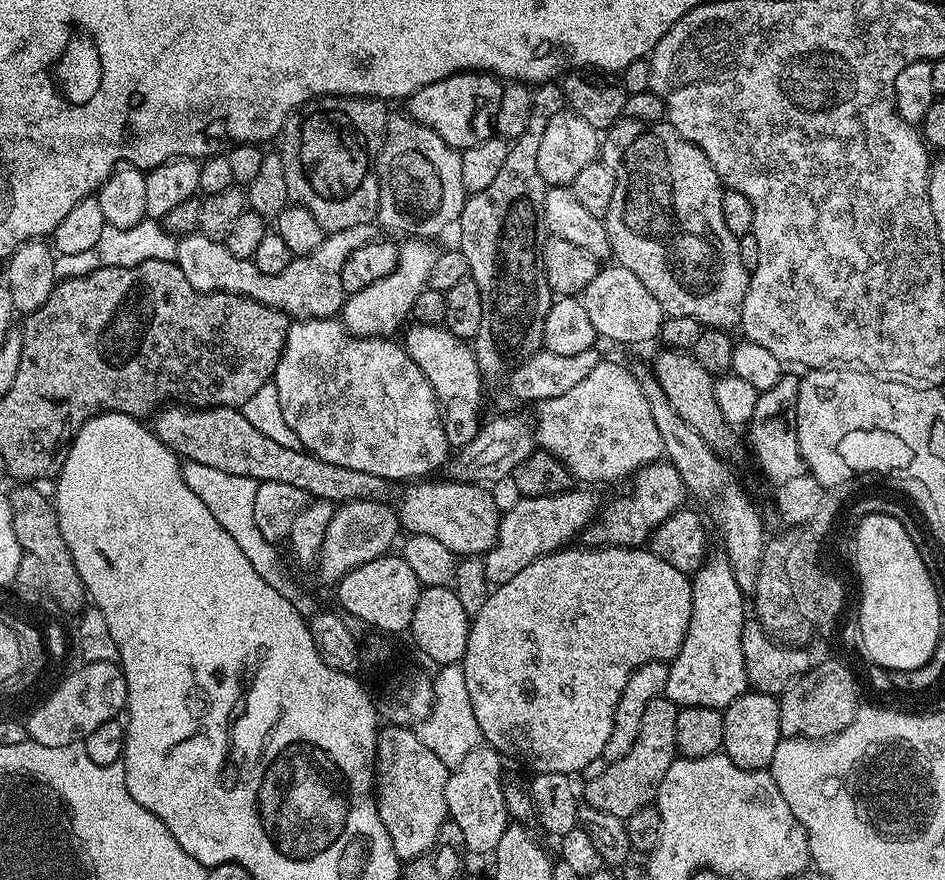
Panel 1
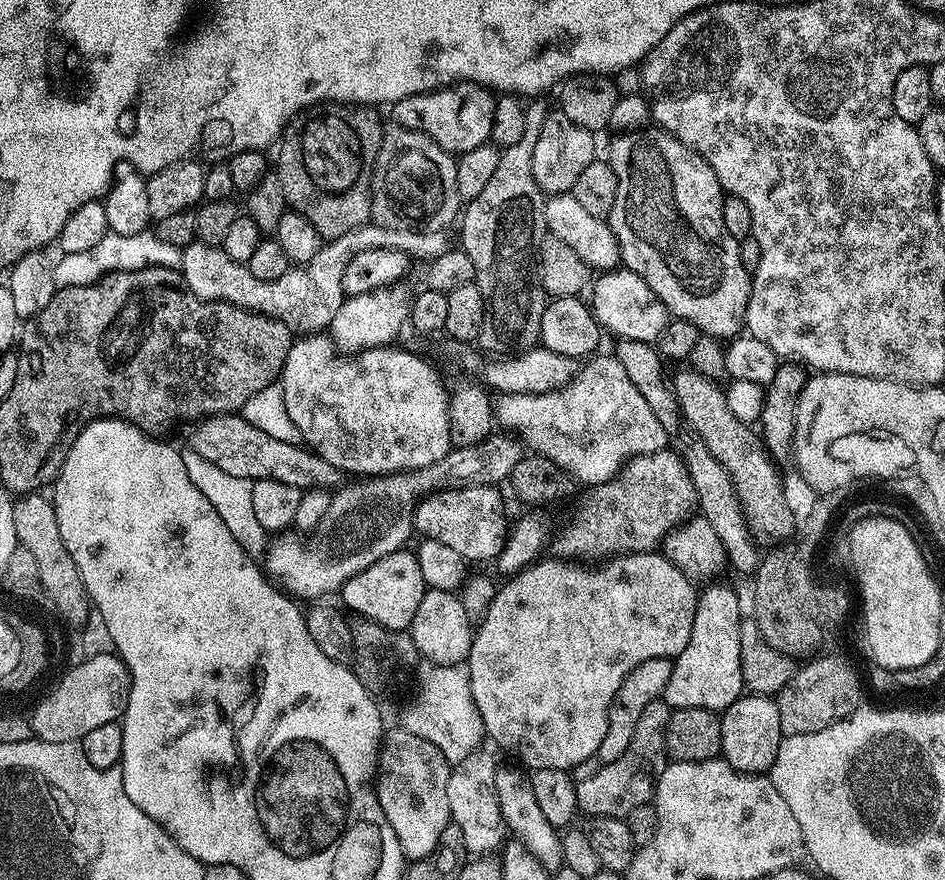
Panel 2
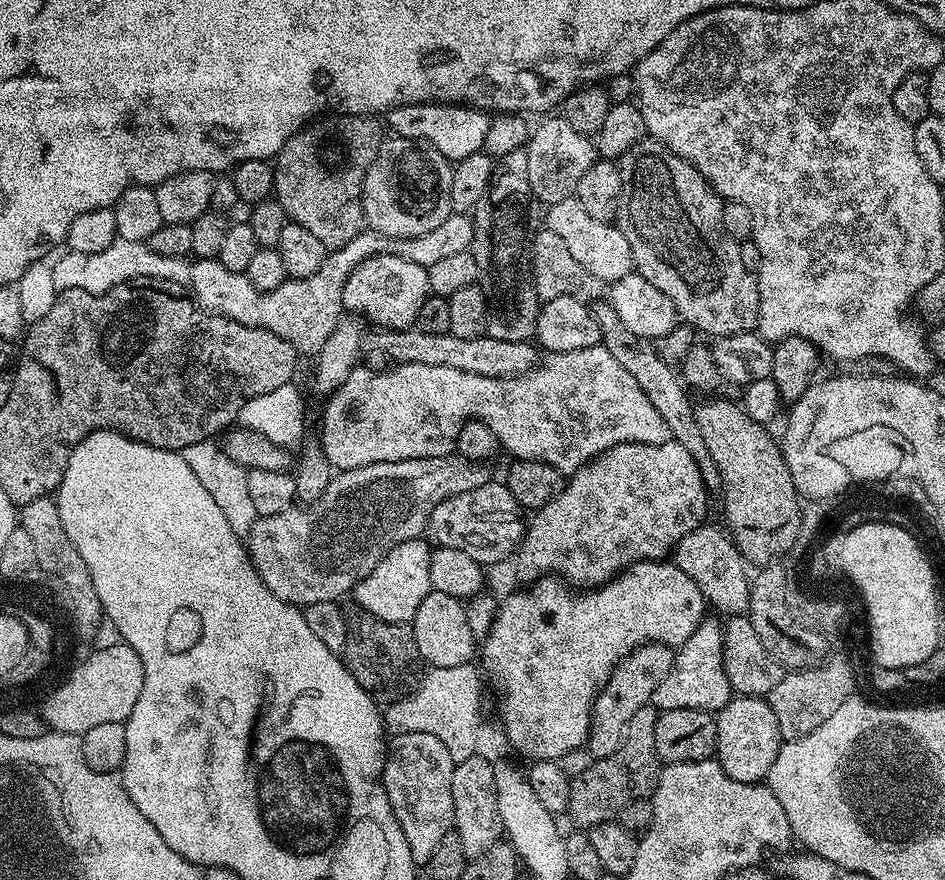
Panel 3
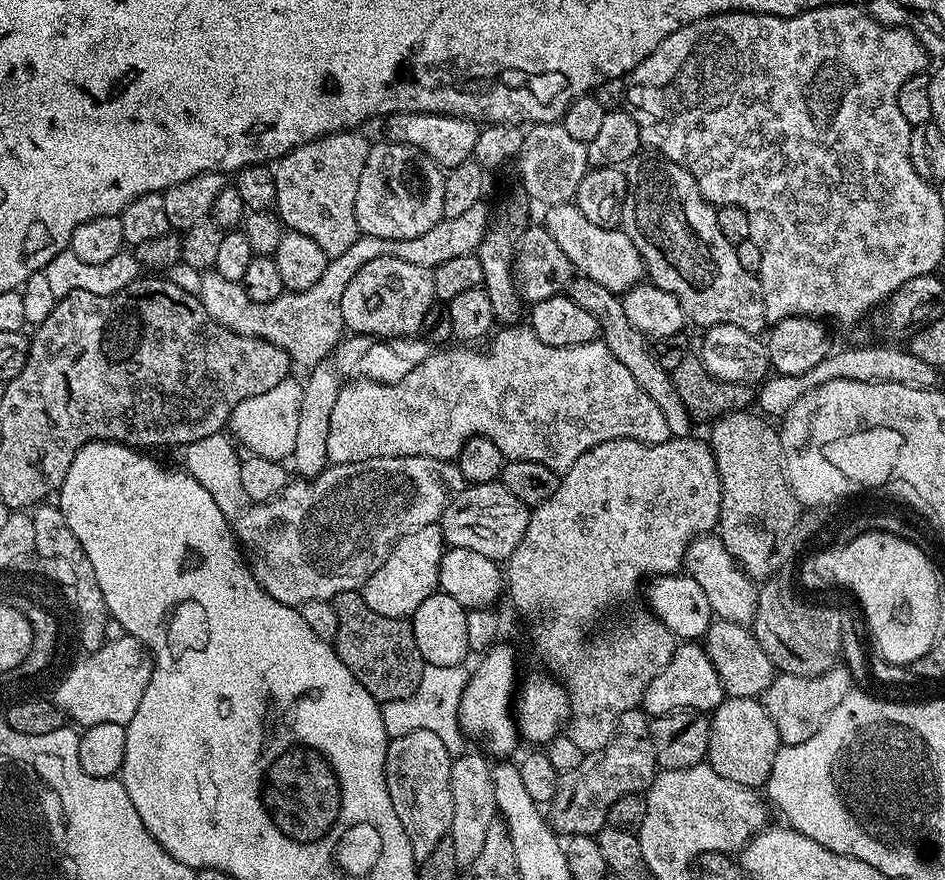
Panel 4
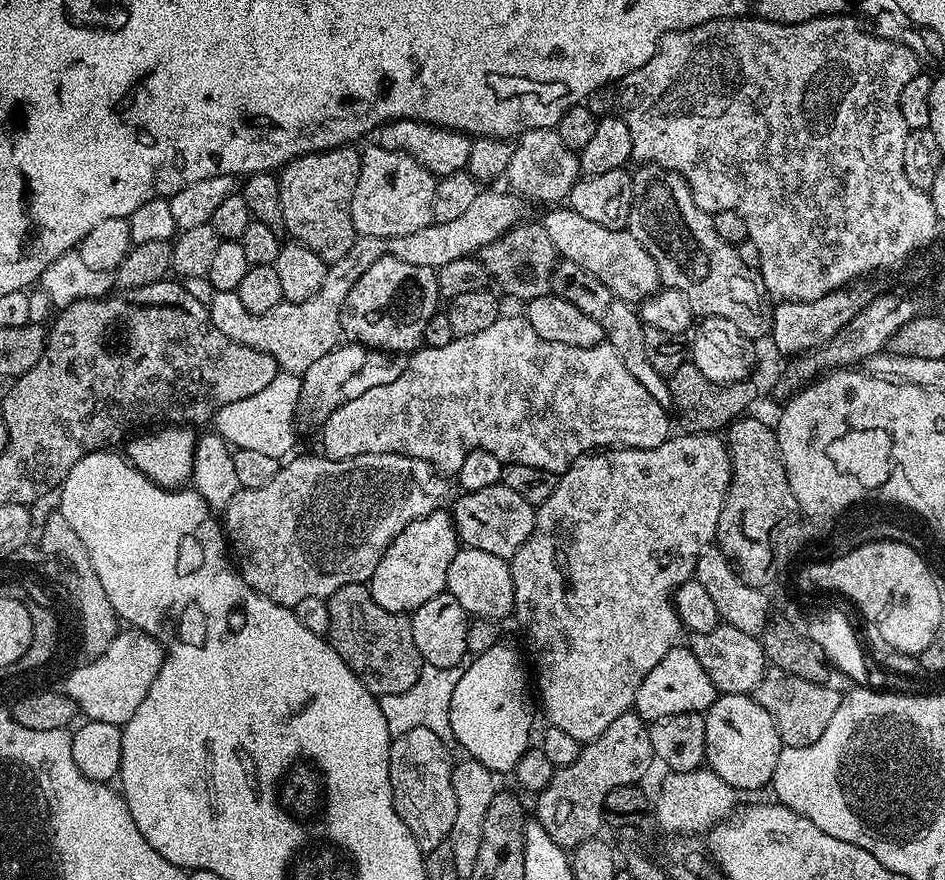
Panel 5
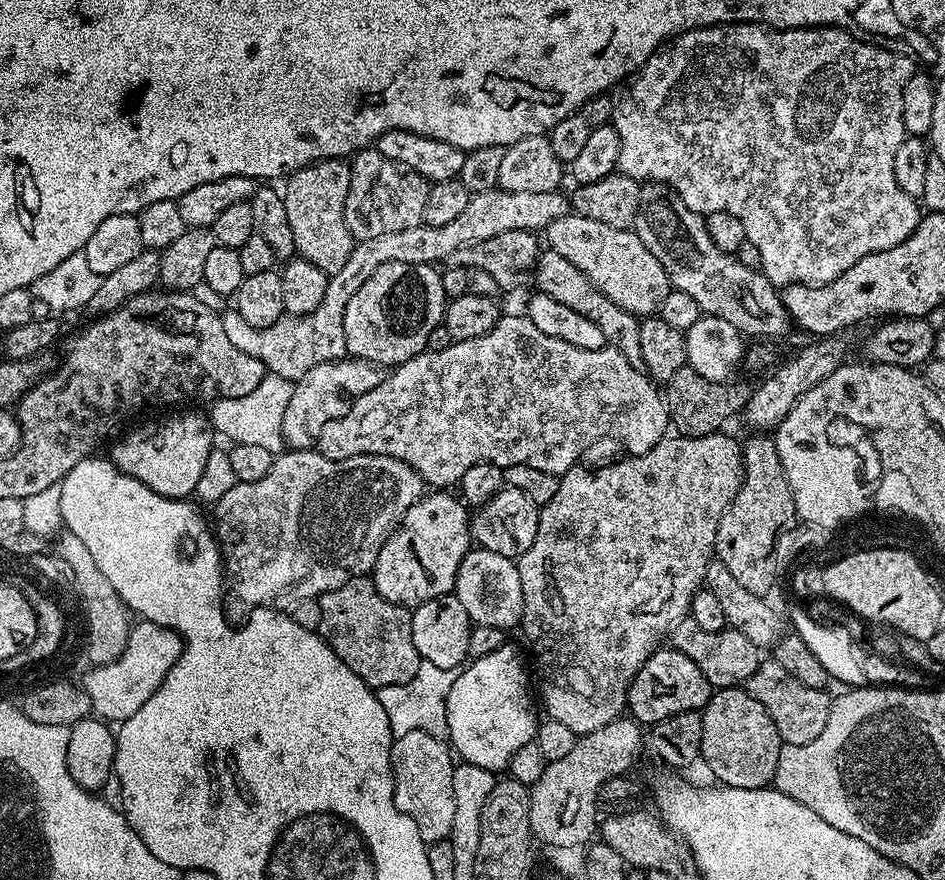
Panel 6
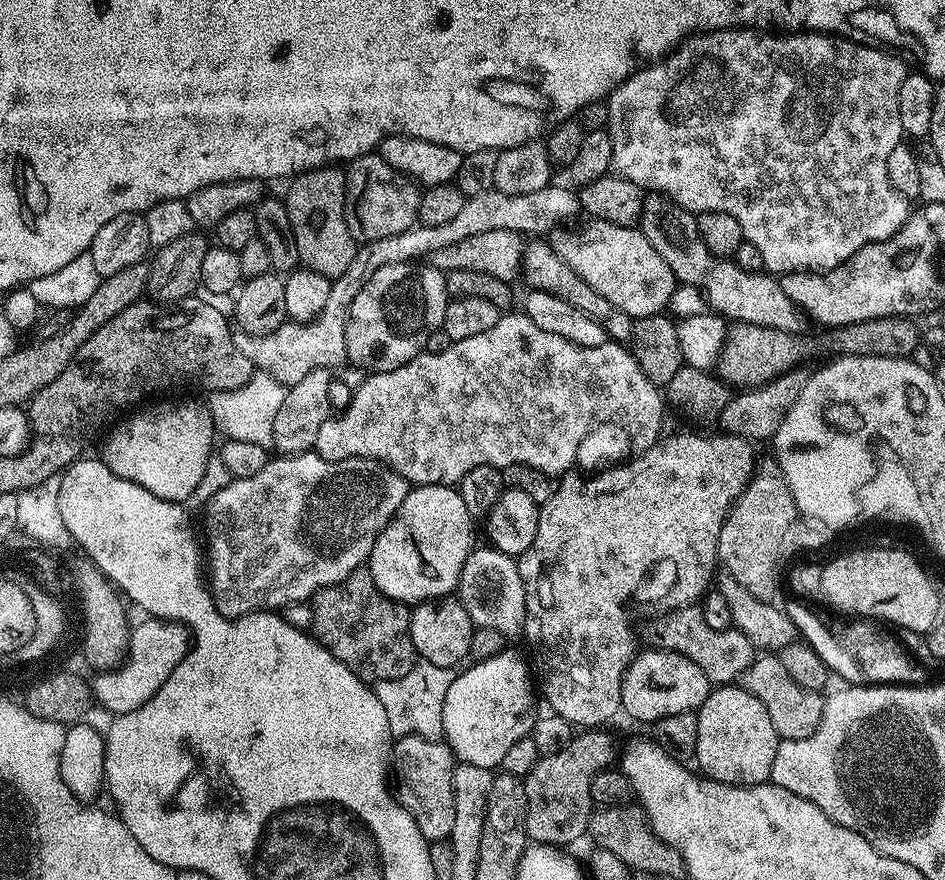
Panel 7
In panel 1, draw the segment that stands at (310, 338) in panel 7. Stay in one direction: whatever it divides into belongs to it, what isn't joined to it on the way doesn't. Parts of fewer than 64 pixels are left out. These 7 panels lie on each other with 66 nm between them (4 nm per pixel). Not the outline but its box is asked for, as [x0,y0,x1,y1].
[174,223,377,320]

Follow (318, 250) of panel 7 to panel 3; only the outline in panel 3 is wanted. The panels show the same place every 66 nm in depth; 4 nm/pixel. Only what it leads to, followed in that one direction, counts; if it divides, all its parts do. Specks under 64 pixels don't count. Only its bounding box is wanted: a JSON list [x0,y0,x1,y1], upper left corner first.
[274,114,382,249]

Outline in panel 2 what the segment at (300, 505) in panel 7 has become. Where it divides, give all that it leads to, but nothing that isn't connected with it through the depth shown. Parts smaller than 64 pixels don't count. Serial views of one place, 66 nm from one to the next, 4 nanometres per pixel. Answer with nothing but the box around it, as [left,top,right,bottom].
[262,434,522,602]

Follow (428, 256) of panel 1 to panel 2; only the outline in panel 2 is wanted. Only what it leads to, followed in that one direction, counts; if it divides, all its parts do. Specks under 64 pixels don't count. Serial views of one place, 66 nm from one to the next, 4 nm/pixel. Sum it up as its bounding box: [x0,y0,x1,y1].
[326,286,410,354]

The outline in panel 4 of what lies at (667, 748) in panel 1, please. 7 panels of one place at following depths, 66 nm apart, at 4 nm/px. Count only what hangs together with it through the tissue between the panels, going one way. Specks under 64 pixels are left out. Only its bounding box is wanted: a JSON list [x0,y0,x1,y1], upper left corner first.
[546,707,658,837]

